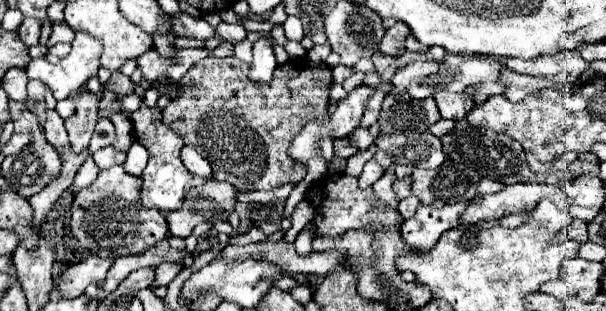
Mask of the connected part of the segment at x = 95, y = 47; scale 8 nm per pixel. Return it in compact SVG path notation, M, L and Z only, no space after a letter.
M77 32L75 40L73 40L73 46L71 46L71 52L69 52L67 58L59 60L57 64L49 64L45 58L31 60L31 64L27 66L27 76L35 78L35 80L41 80L43 84L47 84L51 88L55 100L65 100L65 98L71 98L73 94L77 94L83 88L83 84L91 76L97 74L101 52L103 52L103 44L97 38L89 36L87 32Z

